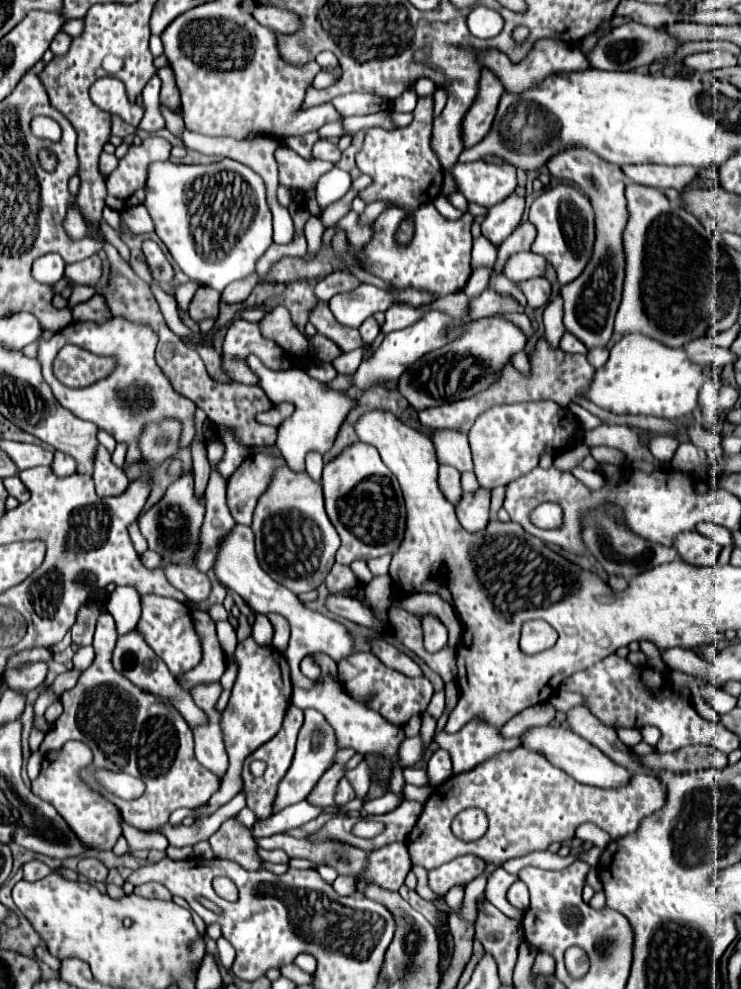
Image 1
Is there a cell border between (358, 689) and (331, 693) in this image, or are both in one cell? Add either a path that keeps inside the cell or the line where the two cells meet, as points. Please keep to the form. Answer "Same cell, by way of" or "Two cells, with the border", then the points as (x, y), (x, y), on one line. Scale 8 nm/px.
Two cells, with the border (336, 664), (340, 684), (354, 700), (363, 701)

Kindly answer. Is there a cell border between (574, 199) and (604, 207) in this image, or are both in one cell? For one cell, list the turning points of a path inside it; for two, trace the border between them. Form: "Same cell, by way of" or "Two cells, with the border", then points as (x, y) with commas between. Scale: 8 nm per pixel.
Two cells, with the border (571, 281), (577, 279), (591, 262), (596, 237), (596, 217), (594, 210), (592, 210), (591, 200), (577, 187)

